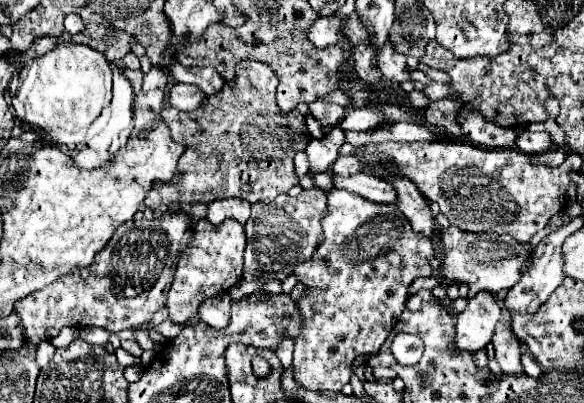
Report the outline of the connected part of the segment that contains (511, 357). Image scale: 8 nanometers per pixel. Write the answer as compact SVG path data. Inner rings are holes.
M500 323L496 327L494 337L492 337L492 345L494 345L494 351L496 351L496 361L502 367L502 373L524 375L524 367L522 367L522 361L520 361L520 355L522 355L520 343L516 341L510 327Z

